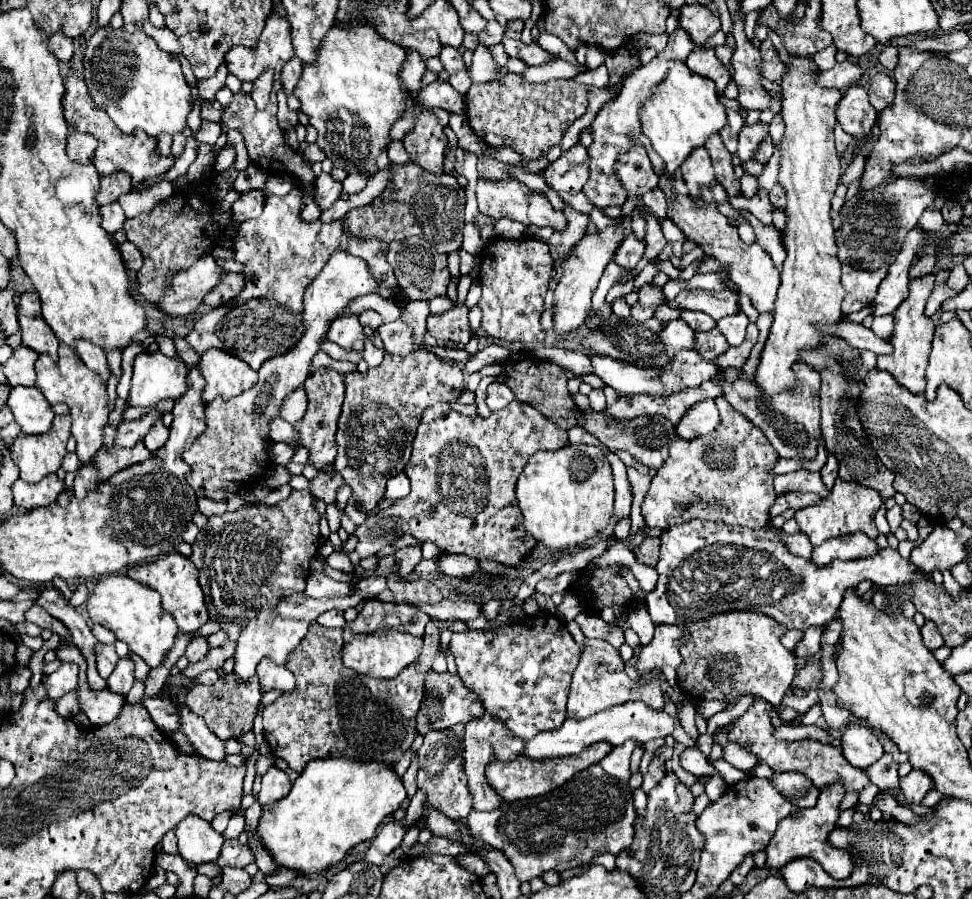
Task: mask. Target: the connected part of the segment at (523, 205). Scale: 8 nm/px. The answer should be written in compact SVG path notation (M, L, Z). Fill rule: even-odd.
M478 180L476 198L478 198L478 210L482 214L500 214L524 226L546 226L546 228L552 228L554 232L566 230L564 212L556 210L544 194L532 192L518 180Z

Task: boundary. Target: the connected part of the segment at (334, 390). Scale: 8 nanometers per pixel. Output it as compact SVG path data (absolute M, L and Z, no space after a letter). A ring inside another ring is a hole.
M318 368L312 376L306 378L304 390L308 394L308 410L306 410L306 416L298 424L294 424L294 428L300 434L298 444L302 444L310 450L310 464L316 466L318 470L322 470L324 464L330 464L336 456L334 436L336 436L340 406L344 400L344 374L340 374L334 368Z

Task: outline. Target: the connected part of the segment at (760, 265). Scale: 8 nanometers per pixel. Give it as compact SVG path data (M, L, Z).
M676 172L674 176L662 176L658 186L666 192L668 202L672 202L668 206L670 220L688 238L692 238L696 244L700 244L706 254L716 258L722 266L730 266L730 280L738 286L738 290L742 294L746 294L752 300L754 308L760 314L762 312L772 312L774 310L774 300L776 300L776 290L780 286L780 272L776 270L770 254L764 252L758 244L746 244L746 242L740 240L738 228L732 226L724 214L718 212L716 200L712 198L712 192L708 192L708 188L702 188L702 198L706 198L708 206L696 206L694 200L686 192L686 184L684 184L680 172Z

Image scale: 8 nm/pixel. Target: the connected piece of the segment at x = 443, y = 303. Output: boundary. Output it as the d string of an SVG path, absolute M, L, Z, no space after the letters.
M446 296L430 300L430 312L434 312L434 314L440 314L440 312L448 312L452 306L454 306L454 304L452 304L452 302L450 302L450 298L446 298Z

